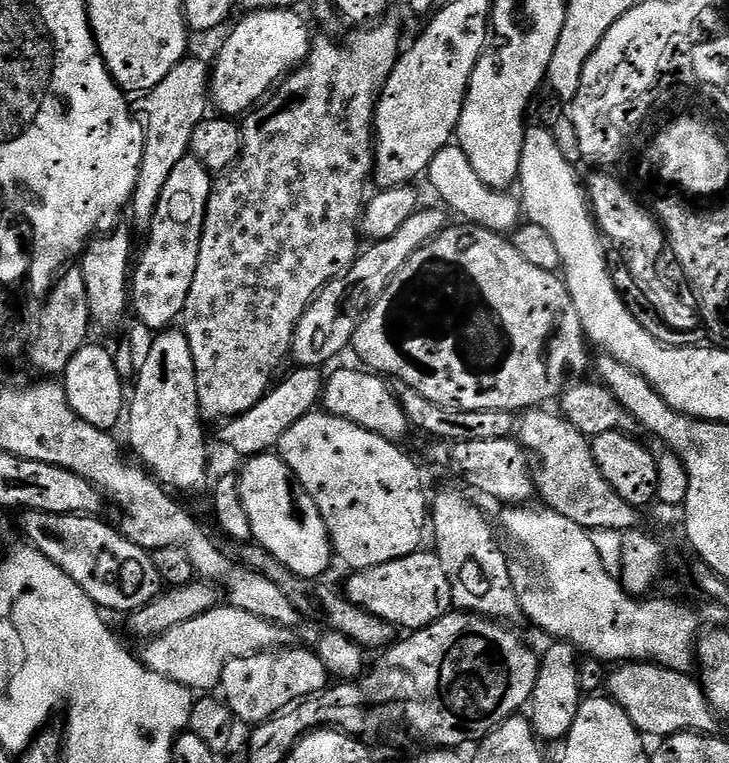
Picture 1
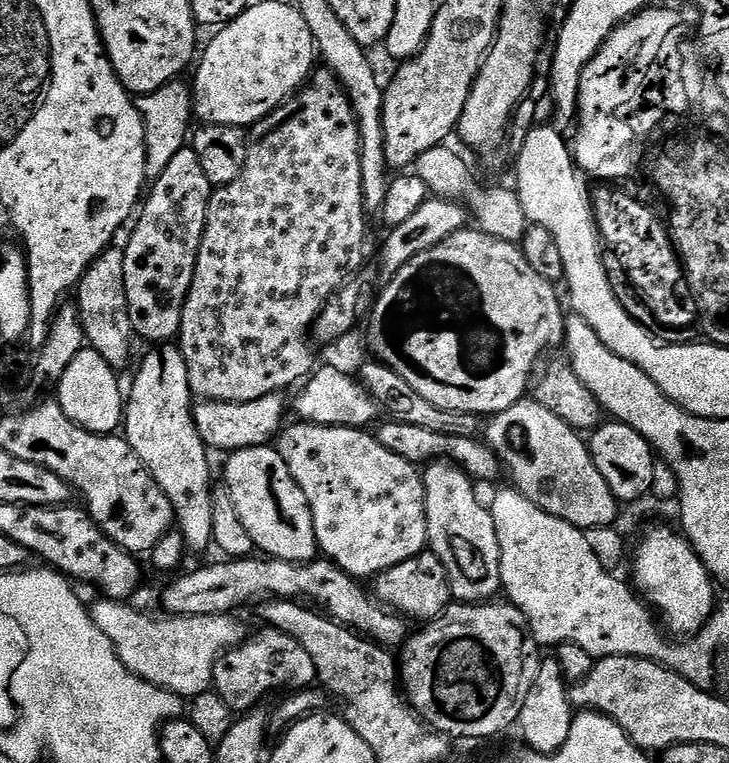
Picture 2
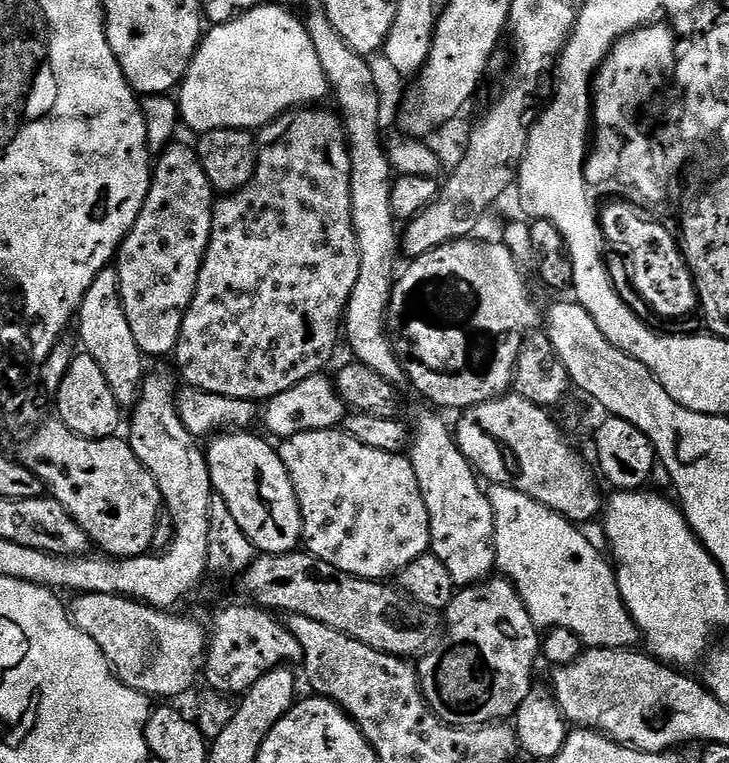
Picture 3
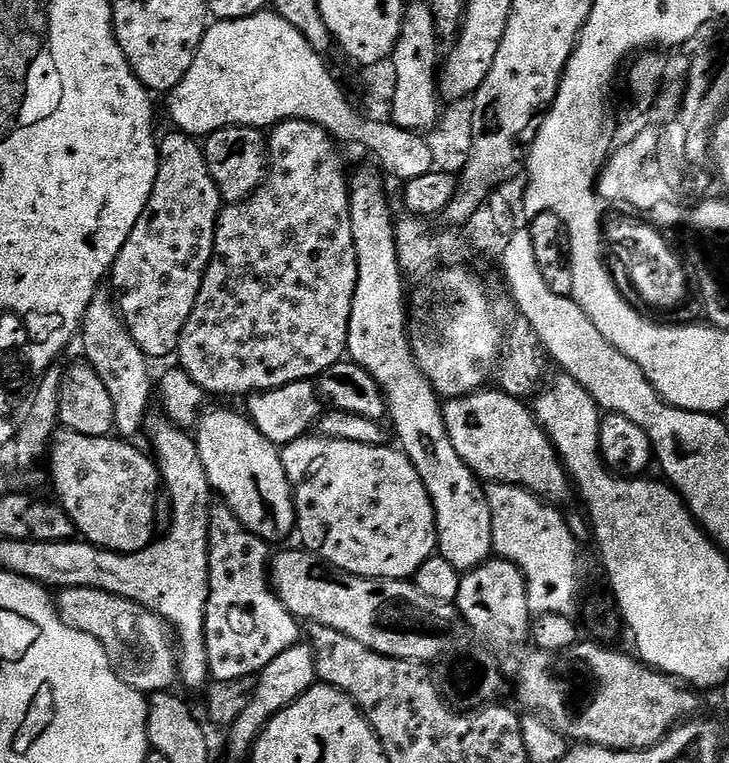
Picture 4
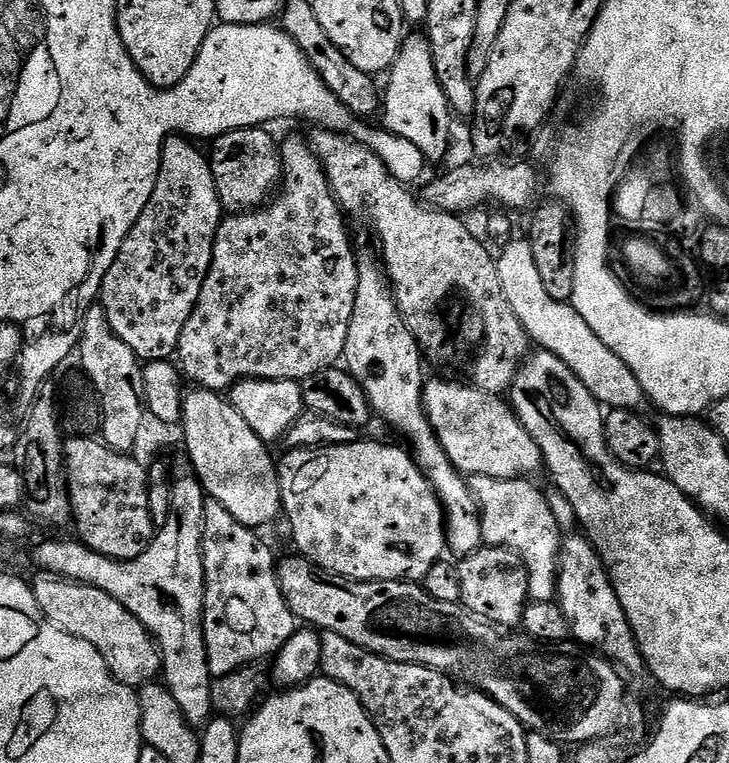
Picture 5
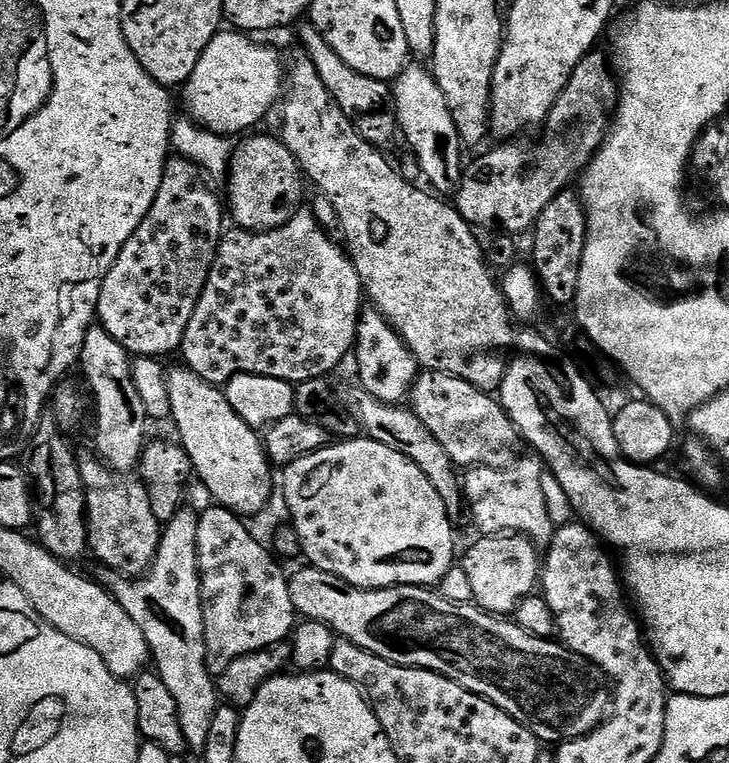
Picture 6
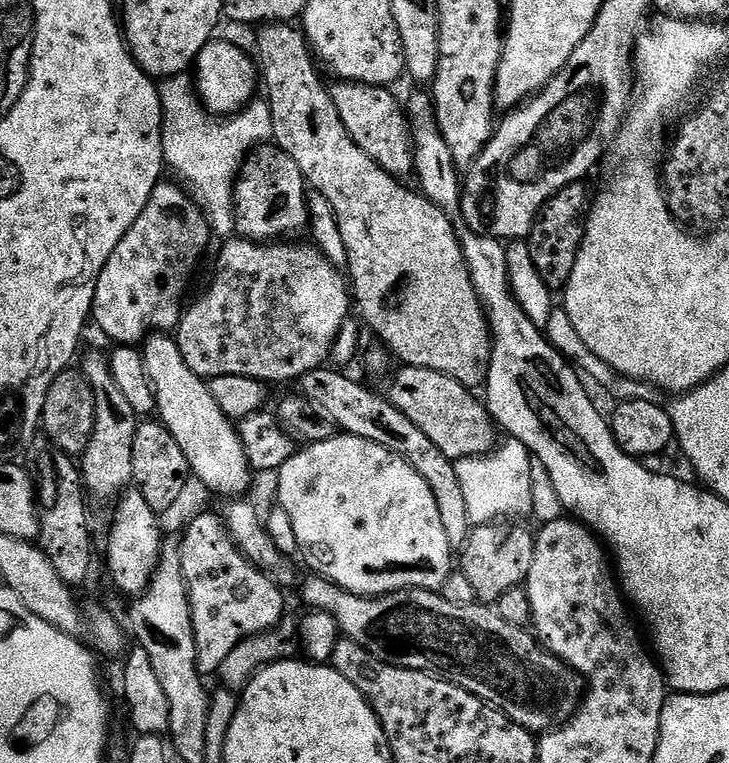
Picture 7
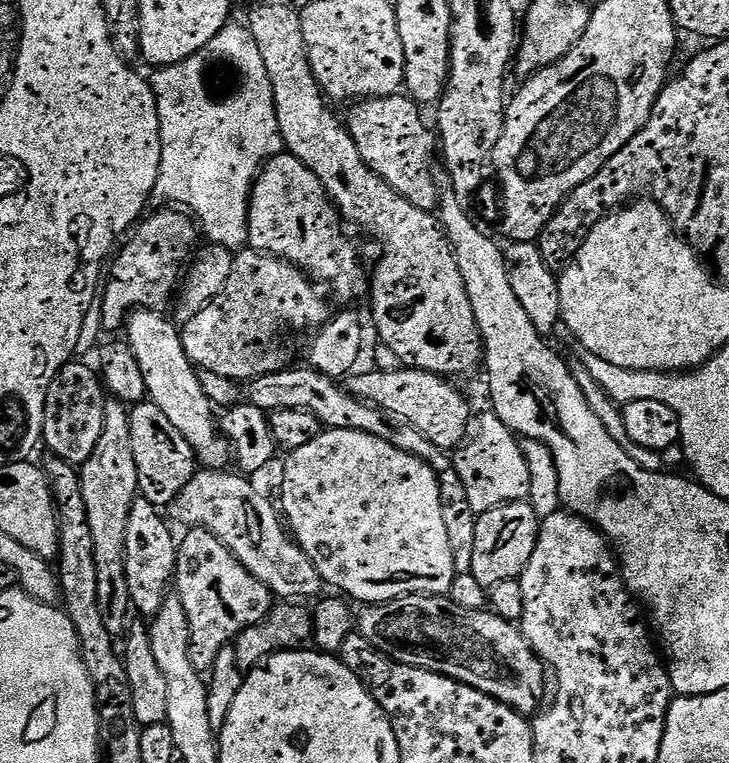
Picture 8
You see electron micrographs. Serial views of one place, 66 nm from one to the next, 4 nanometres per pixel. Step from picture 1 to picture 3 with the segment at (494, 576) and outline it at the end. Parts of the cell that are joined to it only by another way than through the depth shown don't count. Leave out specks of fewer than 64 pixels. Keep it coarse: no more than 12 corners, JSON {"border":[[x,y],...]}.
{"border":[[440,414],[410,459],[457,589],[496,568],[494,510]]}

